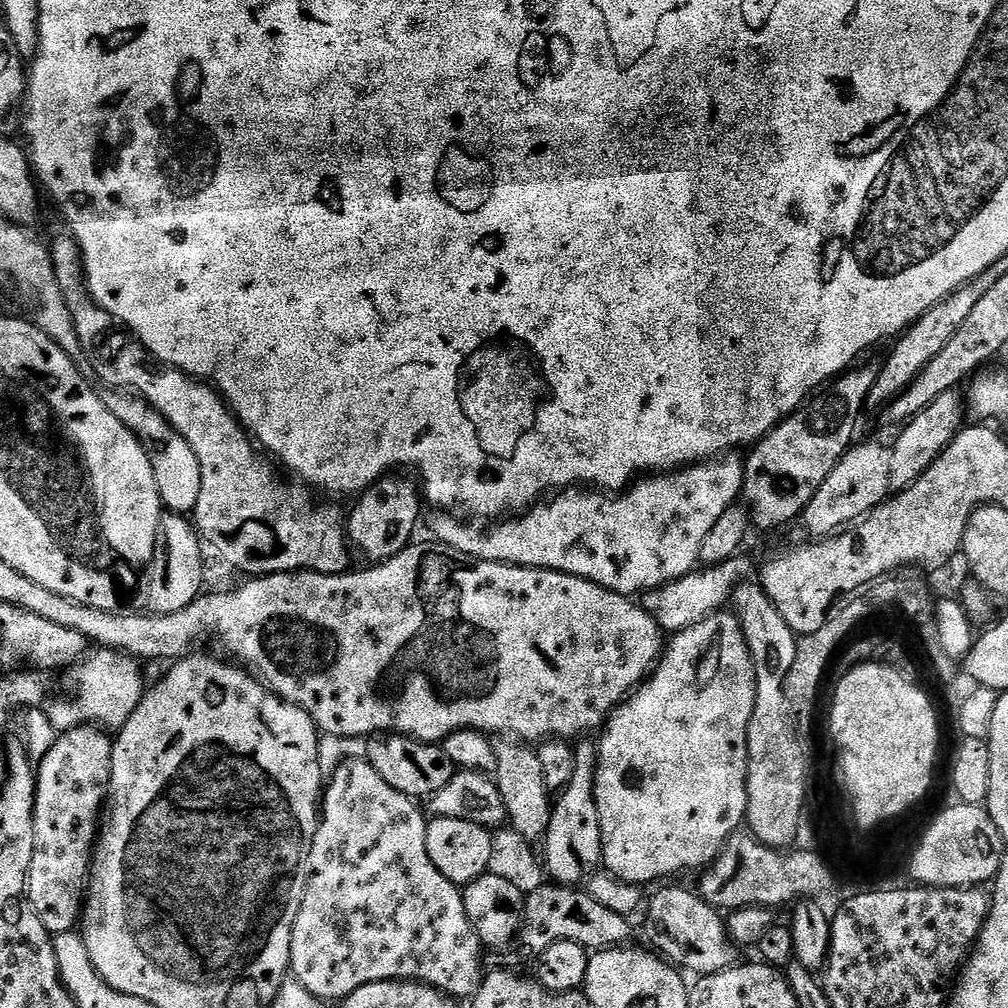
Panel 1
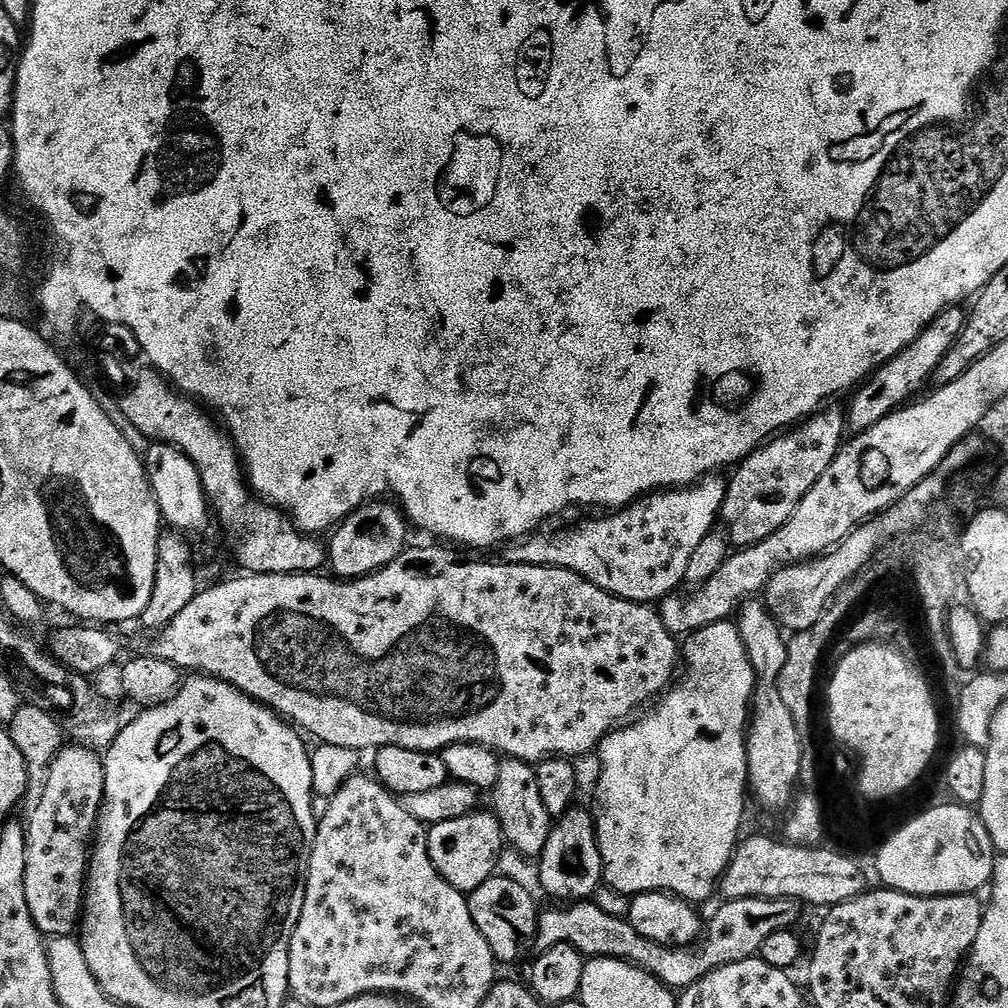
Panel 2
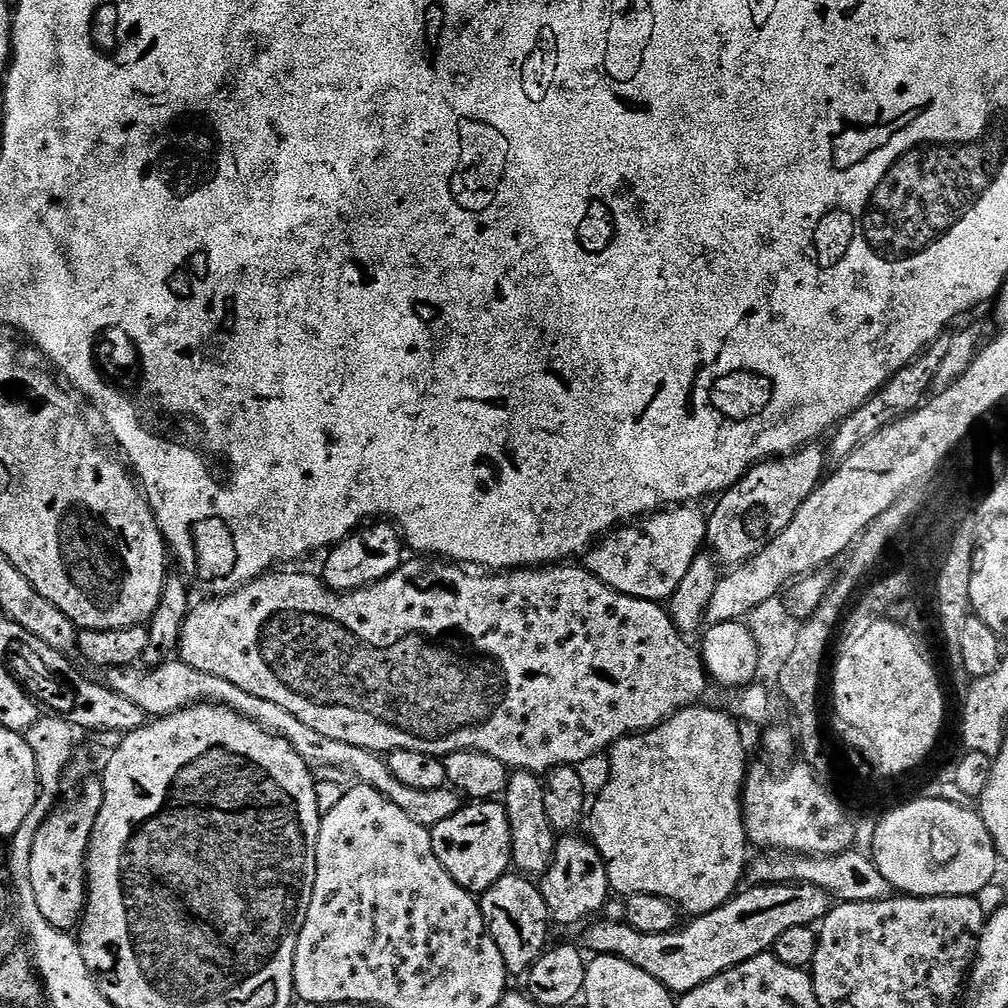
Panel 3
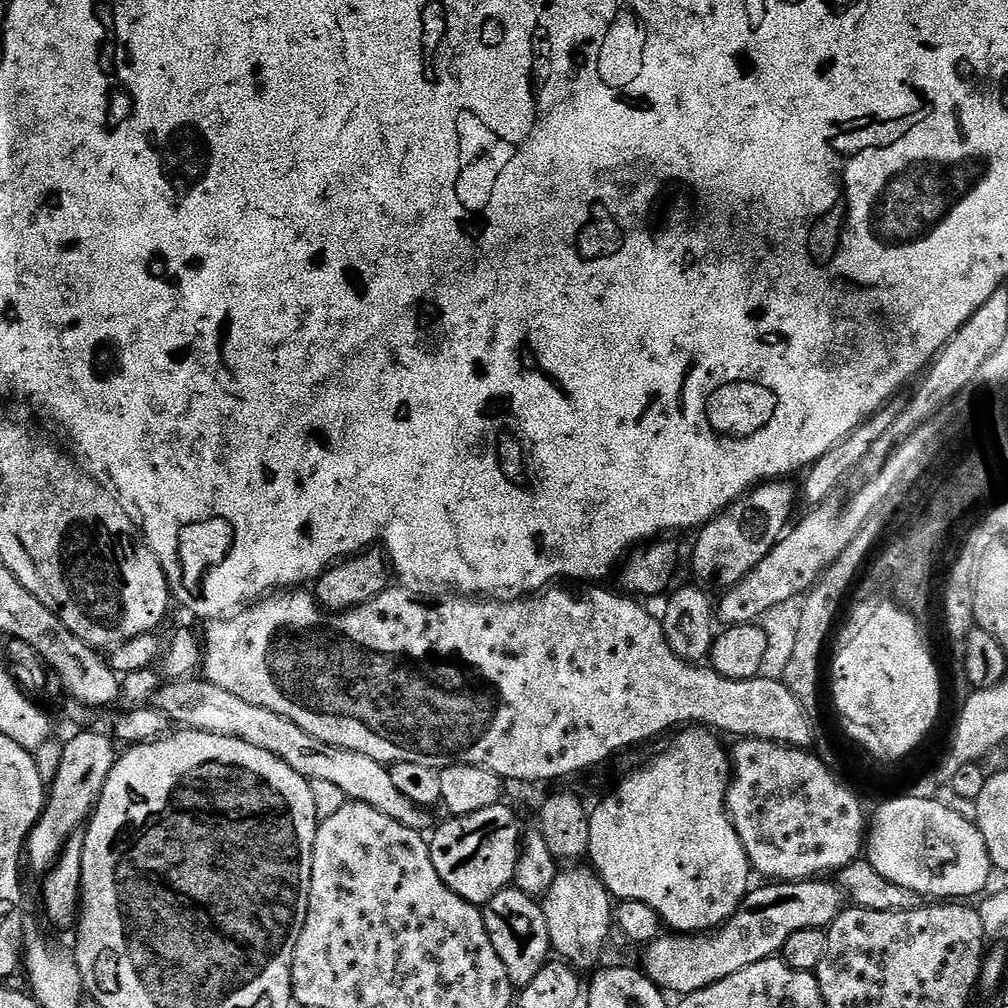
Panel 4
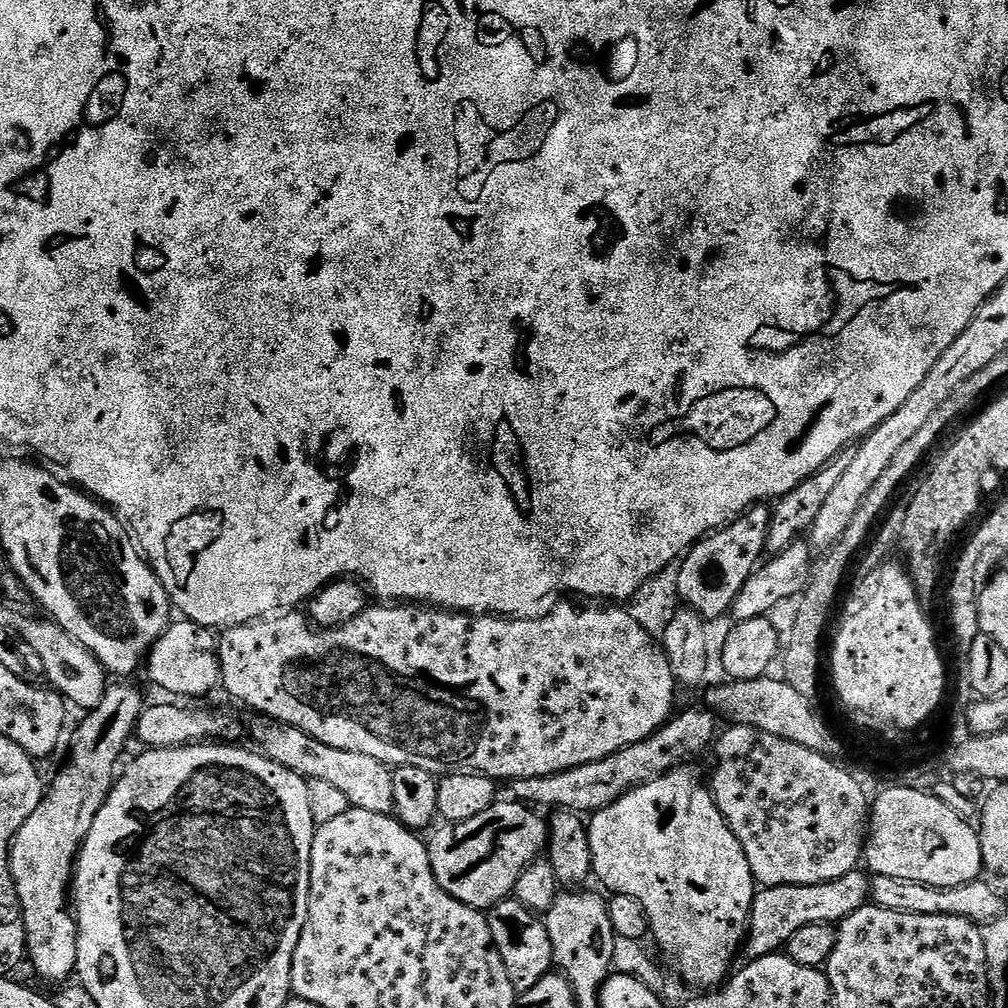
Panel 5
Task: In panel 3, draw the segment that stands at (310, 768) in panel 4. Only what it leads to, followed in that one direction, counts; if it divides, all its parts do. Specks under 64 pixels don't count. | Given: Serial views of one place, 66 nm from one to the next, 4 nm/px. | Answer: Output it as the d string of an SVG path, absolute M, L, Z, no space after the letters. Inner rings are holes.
M169 658L164 664L156 668L143 668L140 666L129 666L127 668L114 668L107 673L107 687L111 688L123 698L128 698L143 710L145 717L159 718L169 716L175 712L180 712L183 708L191 708L193 704L222 704L232 712L244 716L247 720L253 720L259 728L265 728L274 736L280 736L286 742L290 742L290 746L294 746L294 750L299 756L310 766L317 769L324 767L334 767L347 774L353 781L370 786L374 790L378 790L390 802L394 802L394 806L398 806L398 810L406 810L406 814L410 814L410 818L414 818L414 822L418 822L422 826L426 826L430 830L436 827L438 822L446 822L446 818L454 818L454 814L458 814L462 807L462 797L455 788L451 786L433 786L430 790L418 790L406 786L402 782L398 782L398 778L394 778L394 774L390 774L387 759L381 758L377 753L359 748L358 746L350 746L346 742L334 742L334 738L326 738L322 734L318 734L314 730L310 730L310 726L306 726L306 722L298 722L298 718L294 718L294 714L290 714L286 710L282 710L282 706L278 706L274 702L266 702L266 698L254 698L254 694L246 694L246 690L241 690L239 686L234 686L234 682L226 682L226 678L214 678L214 674L206 674L202 670L194 670L194 666L185 664L179 658Z

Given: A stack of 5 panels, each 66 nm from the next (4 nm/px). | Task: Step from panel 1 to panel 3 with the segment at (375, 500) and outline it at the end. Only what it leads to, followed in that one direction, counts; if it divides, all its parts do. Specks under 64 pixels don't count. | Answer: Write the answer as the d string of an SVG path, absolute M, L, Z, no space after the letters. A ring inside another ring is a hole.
M368 522L347 536L341 544L337 544L324 558L322 579L326 587L331 592L357 592L359 588L382 582L394 574L394 570L398 570L406 559L406 545L395 524Z

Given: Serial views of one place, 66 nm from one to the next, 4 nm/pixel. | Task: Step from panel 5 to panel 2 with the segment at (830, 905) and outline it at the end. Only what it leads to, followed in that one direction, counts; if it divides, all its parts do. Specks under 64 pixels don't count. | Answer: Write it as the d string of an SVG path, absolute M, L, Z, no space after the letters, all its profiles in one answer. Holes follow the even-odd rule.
M742 898L721 905L712 921L707 921L706 931L699 942L691 946L669 946L642 938L625 917L610 914L599 903L577 900L567 906L552 906L556 908L540 912L534 948L541 953L559 944L569 944L586 958L609 956L615 960L627 960L669 988L683 990L716 968L753 959L770 934L796 926L802 909L801 901L790 898Z

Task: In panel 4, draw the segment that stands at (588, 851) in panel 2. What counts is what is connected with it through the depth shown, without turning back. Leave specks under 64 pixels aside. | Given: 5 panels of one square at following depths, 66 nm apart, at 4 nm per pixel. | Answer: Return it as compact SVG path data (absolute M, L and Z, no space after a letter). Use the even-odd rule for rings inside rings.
M568 866L565 870L557 871L554 886L542 898L546 914L546 930L550 930L552 952L559 959L567 960L573 968L585 970L595 969L601 963L600 955L608 944L608 935L614 932L614 897L608 893L608 887L600 880L600 875L591 866Z

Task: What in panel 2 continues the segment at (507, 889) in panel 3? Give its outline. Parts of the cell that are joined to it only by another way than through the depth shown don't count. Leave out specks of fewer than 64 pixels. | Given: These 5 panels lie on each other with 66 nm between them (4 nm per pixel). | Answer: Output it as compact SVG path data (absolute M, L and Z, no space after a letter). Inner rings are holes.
M493 874L482 886L467 893L470 914L482 930L482 938L490 942L492 952L501 965L512 964L520 960L529 951L533 951L536 942L536 927L540 921L540 912L532 892L524 884L511 880L508 876Z

